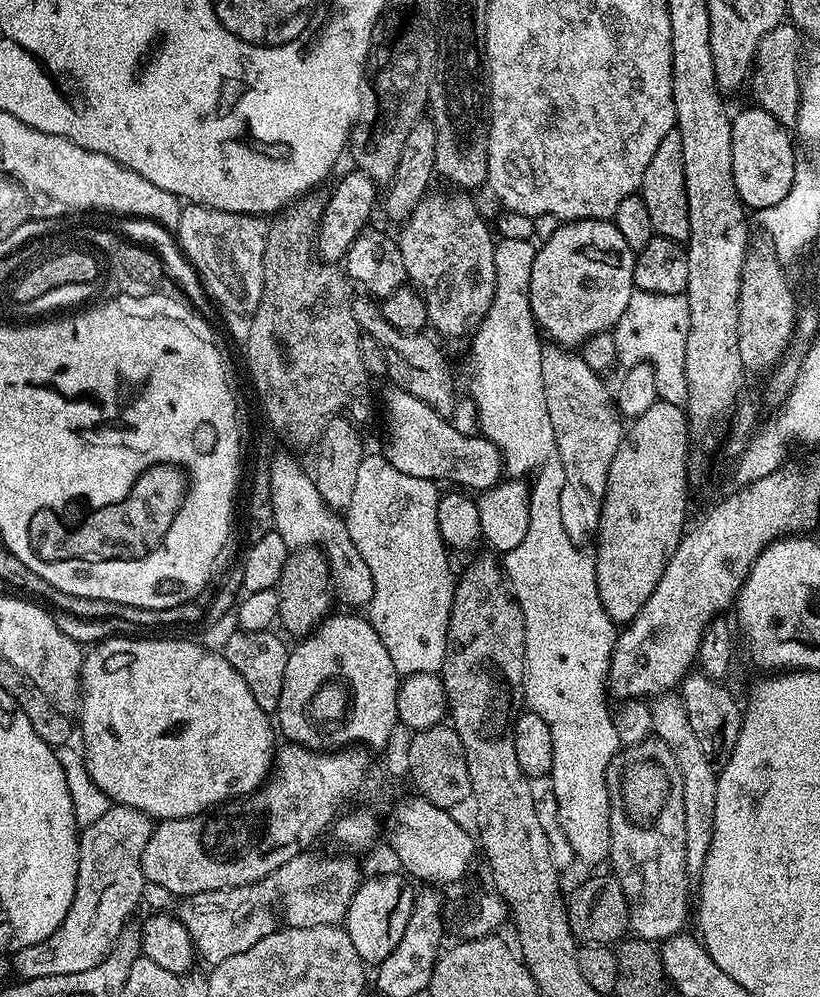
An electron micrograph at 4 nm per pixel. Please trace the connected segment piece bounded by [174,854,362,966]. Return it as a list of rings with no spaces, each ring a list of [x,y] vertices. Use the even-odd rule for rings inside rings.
[[[301,854],[290,858],[278,870],[266,874],[253,884],[238,886],[237,888],[223,888],[210,890],[202,894],[183,897],[180,904],[174,908],[174,915],[186,926],[192,944],[196,948],[199,959],[205,960],[208,966],[218,962],[226,962],[226,958],[234,958],[234,954],[242,954],[242,950],[250,950],[254,942],[262,942],[266,934],[274,934],[281,928],[305,928],[306,926],[326,926],[327,924],[343,925],[348,919],[350,902],[360,888],[362,875],[356,869],[356,864],[351,855],[328,856],[323,860],[313,854]]]

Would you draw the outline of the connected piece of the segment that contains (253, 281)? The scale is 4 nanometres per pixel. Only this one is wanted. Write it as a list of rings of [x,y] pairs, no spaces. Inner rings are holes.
[[[185,203],[180,210],[178,226],[174,237],[185,258],[192,264],[193,270],[201,277],[205,291],[216,304],[224,300],[228,308],[238,312],[251,311],[260,294],[260,274],[262,262],[266,258],[266,238],[269,221],[263,216],[234,214],[226,210],[214,210],[201,204]]]

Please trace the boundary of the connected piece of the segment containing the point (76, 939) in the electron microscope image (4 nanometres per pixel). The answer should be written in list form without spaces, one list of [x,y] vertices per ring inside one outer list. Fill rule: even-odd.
[[[112,804],[89,828],[79,833],[78,846],[78,878],[74,886],[74,902],[70,902],[70,910],[66,910],[66,918],[62,918],[62,926],[50,934],[50,938],[42,938],[42,942],[34,942],[34,946],[26,946],[22,950],[11,953],[12,968],[20,980],[34,978],[54,978],[62,974],[78,974],[82,970],[90,970],[90,966],[98,966],[102,958],[116,945],[116,939],[129,927],[132,915],[144,896],[146,881],[142,870],[142,850],[146,850],[146,842],[150,842],[150,834],[154,827],[152,817],[142,810],[134,810],[125,804]]]

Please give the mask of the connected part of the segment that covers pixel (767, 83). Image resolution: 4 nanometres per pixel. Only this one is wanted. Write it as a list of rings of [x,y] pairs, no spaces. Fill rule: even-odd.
[[[785,22],[774,26],[774,30],[762,38],[750,69],[750,88],[752,84],[755,107],[766,110],[766,114],[774,114],[774,118],[778,118],[778,122],[789,130],[795,129],[800,109],[800,40],[802,34],[795,24]]]

